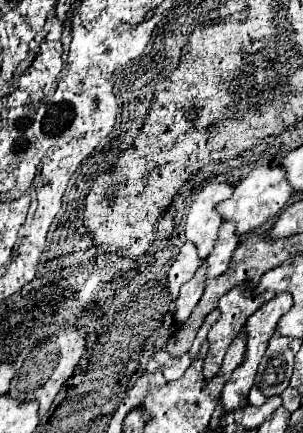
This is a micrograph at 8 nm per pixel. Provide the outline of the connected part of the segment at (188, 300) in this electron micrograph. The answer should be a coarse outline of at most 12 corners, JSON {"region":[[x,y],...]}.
{"region":[[201,265],[177,297],[175,319],[187,321],[205,289]]}

